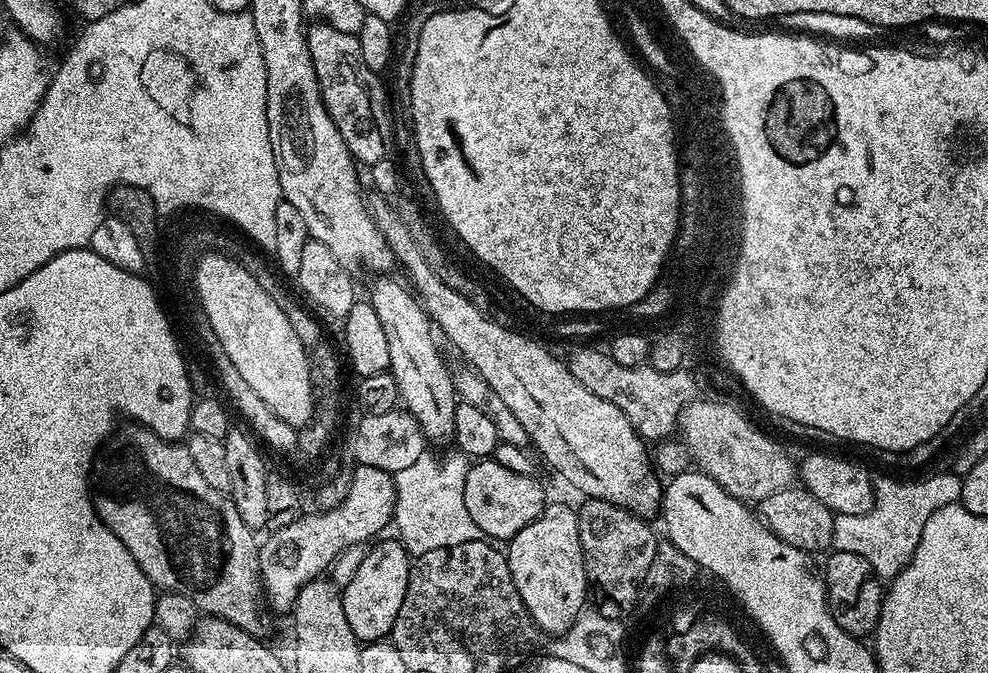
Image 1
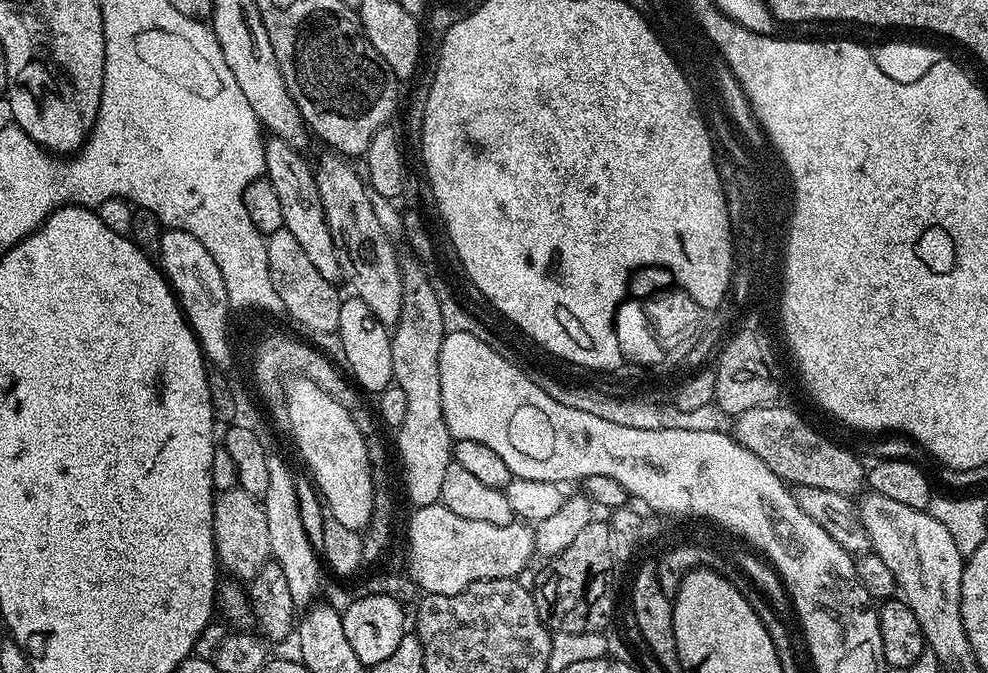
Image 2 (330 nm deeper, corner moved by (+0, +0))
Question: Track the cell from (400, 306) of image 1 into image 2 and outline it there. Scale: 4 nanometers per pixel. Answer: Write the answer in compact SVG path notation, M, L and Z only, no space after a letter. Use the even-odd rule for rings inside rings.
M275 138L265 139L264 142L264 171L266 178L278 193L278 203L282 206L282 222L284 227L294 234L298 246L306 253L306 258L318 269L322 278L333 282L341 279L338 254L335 250L334 238L327 225L326 214L322 206L316 185L316 173L313 165L303 160L301 151L290 146L285 140Z

